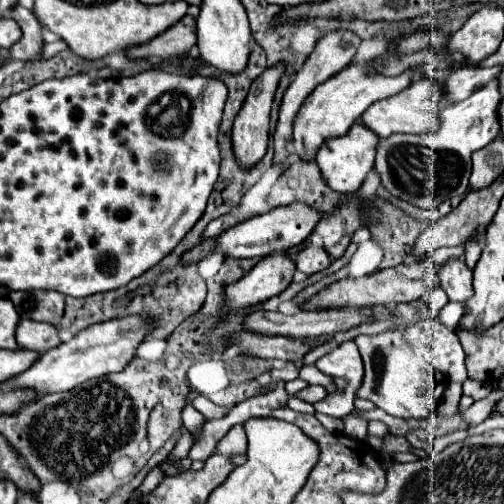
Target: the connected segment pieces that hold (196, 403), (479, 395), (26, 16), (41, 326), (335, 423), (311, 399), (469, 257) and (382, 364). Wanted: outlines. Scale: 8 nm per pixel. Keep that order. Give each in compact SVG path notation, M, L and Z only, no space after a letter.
M196 397L196 399L192 401L192 407L198 409L206 419L222 419L224 413L228 413L224 407L214 405L214 403L212 403L210 399L206 399L206 397Z
M466 379L462 387L464 387L464 395L470 395L474 401L484 399L492 391L490 383L478 383L478 381L472 381L472 379Z
M22 5L12 7L12 19L20 25L22 37L8 49L10 57L18 61L34 61L34 57L42 51L42 25L36 21L34 13L30 9L24 9Z
M20 319L16 327L16 343L24 349L34 349L38 353L44 353L60 345L60 339L56 327L30 319Z
M316 413L316 419L318 419L318 421L320 421L328 431L332 431L332 433L342 433L342 429L344 429L342 419L328 417L328 415L320 415L320 413Z
M310 385L310 387L302 389L302 391L298 391L296 397L302 399L302 401L306 401L306 403L316 403L316 401L320 401L320 399L326 397L326 389L320 387L320 385Z
M474 239L474 241L468 241L466 243L466 265L468 265L468 269L472 271L474 269L474 265L478 263L478 259L480 259L480 253L482 253L482 249L480 249L480 243Z
M400 329L380 335L358 335L354 341L360 349L366 371L358 397L372 401L388 415L400 419L426 419L432 411L436 411L438 395L434 369L412 351Z

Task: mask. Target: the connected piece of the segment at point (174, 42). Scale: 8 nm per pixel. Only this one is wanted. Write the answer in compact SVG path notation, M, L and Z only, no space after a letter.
M184 15L178 23L174 23L168 31L158 35L156 39L130 47L126 51L126 57L130 59L144 59L144 57L158 57L158 59L170 59L174 55L180 55L196 45L196 21L192 15Z

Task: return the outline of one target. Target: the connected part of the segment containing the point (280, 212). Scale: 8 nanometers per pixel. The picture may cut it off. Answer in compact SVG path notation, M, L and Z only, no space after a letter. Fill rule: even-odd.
M304 203L276 207L264 215L256 215L244 223L224 231L216 239L216 245L220 249L224 249L226 257L236 257L236 259L240 259L240 257L266 257L272 253L282 253L282 251L288 251L290 247L298 247L300 243L304 243L322 217L324 217L322 211L316 211L314 207L308 207Z

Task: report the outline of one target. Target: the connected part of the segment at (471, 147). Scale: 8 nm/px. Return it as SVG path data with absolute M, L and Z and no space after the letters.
M496 79L474 95L440 111L438 127L424 135L390 135L376 147L376 173L384 189L406 203L422 209L436 209L440 203L464 195L472 171L472 153L486 147L500 133L496 103L500 103Z

